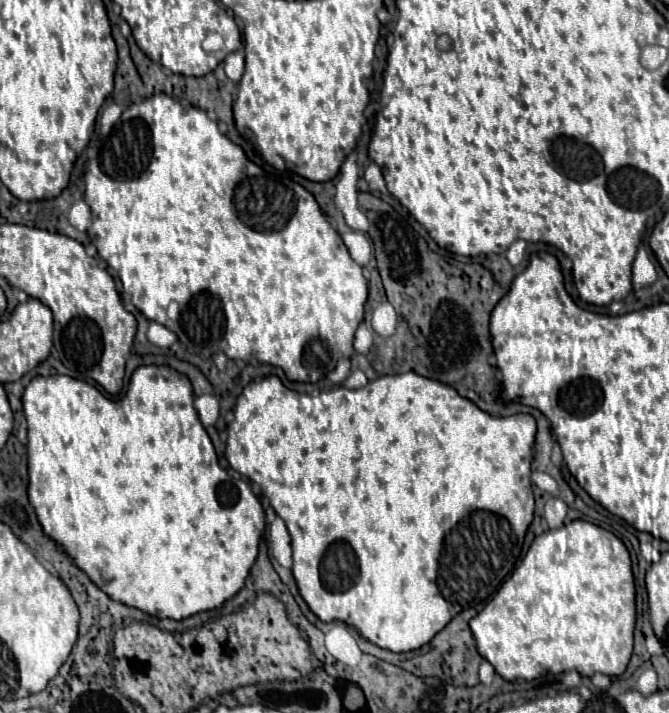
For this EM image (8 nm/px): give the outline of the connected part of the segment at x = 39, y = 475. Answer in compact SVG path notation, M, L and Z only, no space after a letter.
M138 367L132 373L130 379L130 389L128 393L118 399L104 397L94 385L88 385L84 381L64 377L64 375L54 375L54 377L36 377L30 381L22 395L24 403L24 415L28 421L28 499L30 505L36 511L38 523L42 525L44 535L58 545L62 553L66 553L78 569L82 569L90 581L102 589L110 599L124 603L128 607L136 607L152 617L158 619L174 619L182 621L188 619L196 613L210 611L222 607L228 599L232 599L242 587L244 581L250 573L250 567L256 561L258 555L258 543L262 537L262 531L266 527L264 519L264 509L250 489L250 485L242 479L232 479L216 459L216 451L212 447L212 441L208 433L204 431L198 413L194 409L194 395L192 395L192 385L188 377L176 373L170 367Z

